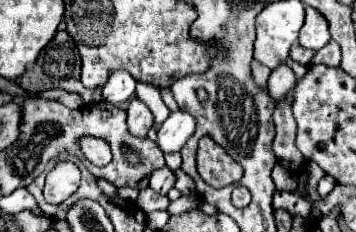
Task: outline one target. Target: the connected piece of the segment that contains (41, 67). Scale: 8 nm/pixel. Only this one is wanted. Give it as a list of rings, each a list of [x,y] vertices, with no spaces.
[[[63,30],[63,32],[57,32],[55,38],[41,50],[39,58],[35,60],[35,64],[19,78],[19,86],[23,90],[27,90],[27,92],[45,92],[45,90],[51,90],[51,88],[61,88],[61,90],[79,94],[83,101],[99,101],[101,96],[98,90],[85,88],[81,84],[81,80],[79,80],[79,74],[81,74],[79,52],[77,52],[75,44],[71,42],[71,36]]]

